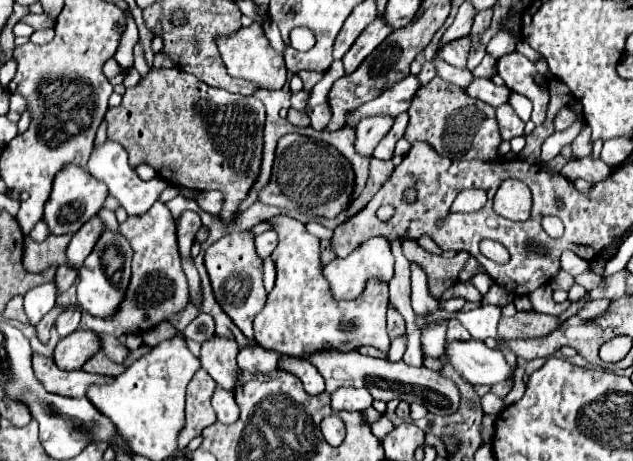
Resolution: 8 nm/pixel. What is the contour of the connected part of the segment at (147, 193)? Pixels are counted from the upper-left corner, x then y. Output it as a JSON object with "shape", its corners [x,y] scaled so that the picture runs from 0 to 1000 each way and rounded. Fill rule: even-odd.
{"shape":[[[167,302],[161,315],[148,315],[145,323],[145,336],[142,336],[142,349],[136,358],[139,375],[158,393],[164,393],[174,410],[174,423],[180,423],[193,449],[199,453],[202,466],[212,466],[212,471],[221,471],[227,466],[253,427],[253,419],[265,406],[256,397],[256,388],[243,384],[240,393],[224,393],[212,367],[205,367],[202,358],[202,332],[199,323],[186,310],[186,306],[177,306],[177,302]]]}

